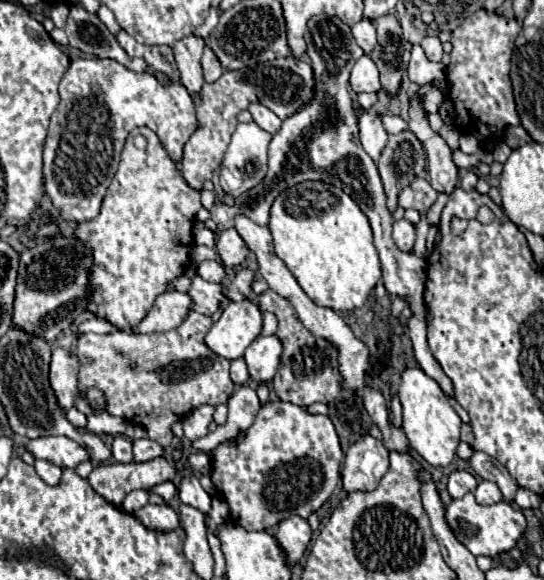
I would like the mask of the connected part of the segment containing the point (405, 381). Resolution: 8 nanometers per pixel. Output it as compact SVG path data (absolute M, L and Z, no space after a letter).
M410 367L402 373L402 383L398 389L404 417L402 417L402 429L410 441L410 447L430 465L434 467L446 467L456 455L456 447L460 441L460 417L452 409L448 397L444 397L440 385L428 377L420 367Z

